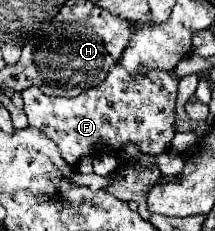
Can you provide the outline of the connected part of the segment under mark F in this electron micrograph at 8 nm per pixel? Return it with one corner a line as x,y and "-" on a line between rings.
116,62
102,84
82,92
76,98
46,96
32,86
22,92
24,112
32,128
44,130
56,142
62,158
76,164
82,156
114,154
116,150
134,144
140,152
162,154
168,150
174,130
174,102
180,78
174,72
150,70
148,74
128,74

